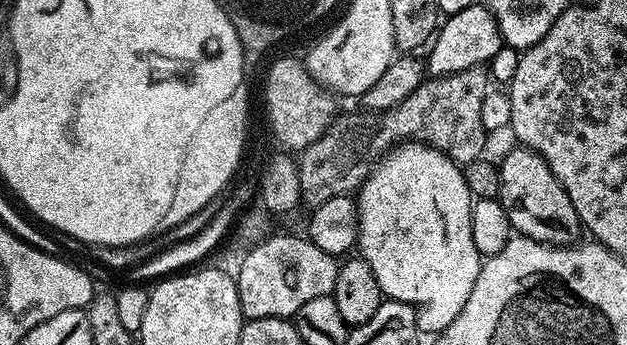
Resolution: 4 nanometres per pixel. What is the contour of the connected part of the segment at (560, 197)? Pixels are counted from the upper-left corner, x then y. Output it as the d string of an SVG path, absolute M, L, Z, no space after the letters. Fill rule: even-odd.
M517 149L500 161L500 201L504 212L508 212L511 227L519 235L543 244L577 243L578 233L581 235L584 227L574 213L572 200L541 156L532 150Z

